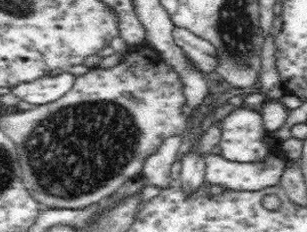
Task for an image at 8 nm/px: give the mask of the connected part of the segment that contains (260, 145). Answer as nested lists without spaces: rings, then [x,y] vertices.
[[[235,108],[223,118],[221,156],[231,162],[262,162],[269,154],[282,156],[279,143],[271,147],[258,109]]]

